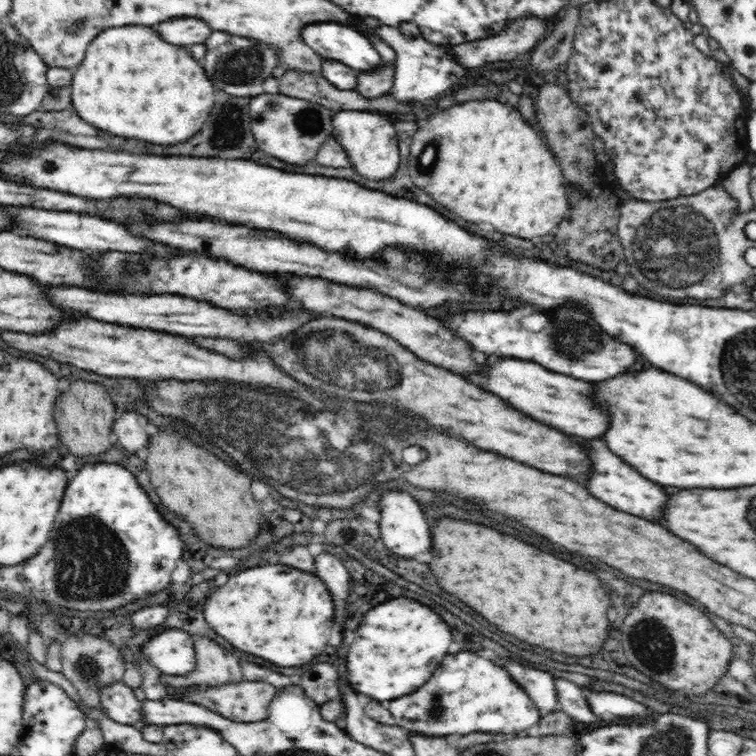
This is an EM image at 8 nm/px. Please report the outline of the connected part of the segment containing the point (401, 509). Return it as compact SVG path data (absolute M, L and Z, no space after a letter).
M390 490L382 496L379 512L381 515L379 532L385 548L400 558L416 558L420 554L430 554L432 550L430 524L426 522L422 508L412 496L398 490Z

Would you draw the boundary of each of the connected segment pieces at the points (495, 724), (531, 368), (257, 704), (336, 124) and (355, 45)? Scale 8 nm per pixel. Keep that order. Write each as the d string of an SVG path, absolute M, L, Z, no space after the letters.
M458 652L448 654L440 662L440 668L434 672L434 676L416 692L410 696L400 696L398 700L392 700L386 706L396 724L418 734L426 736L450 736L450 734L470 734L470 732L486 732L486 734L510 734L510 732L522 732L530 726L538 724L540 714L538 708L532 704L528 694L520 690L520 686L510 678L510 674L496 666L494 662L478 656L476 652Z
M484 356L481 360L484 361L481 373L468 379L482 389L496 394L512 408L566 434L582 438L600 438L606 432L608 416L588 400L588 394L592 392L592 386L588 382L548 372L546 368L540 368L540 364L526 360L494 356Z
M242 680L242 682L234 682L234 684L222 684L222 686L204 686L200 688L192 688L186 696L182 696L180 700L188 703L202 705L206 709L214 713L222 715L224 718L251 723L264 720L269 715L270 702L276 694L277 688L267 682L250 682Z
M343 110L333 111L332 136L340 143L351 160L354 170L368 180L386 180L396 174L400 164L398 135L394 118L378 112Z
M332 21L314 23L302 30L302 41L316 56L338 60L357 72L372 72L384 62L362 32Z

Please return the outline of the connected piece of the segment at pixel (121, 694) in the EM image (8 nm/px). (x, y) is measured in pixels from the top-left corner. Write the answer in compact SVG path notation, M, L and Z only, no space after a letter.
M121 680L118 682L112 682L112 684L106 684L104 688L100 688L100 703L102 703L102 710L108 717L120 724L128 724L137 728L144 727L144 721L142 721L142 703L136 699L134 691L129 686L126 686Z

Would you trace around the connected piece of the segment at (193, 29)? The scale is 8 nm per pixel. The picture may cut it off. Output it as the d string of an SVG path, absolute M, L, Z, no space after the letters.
M182 18L171 19L154 27L162 40L174 46L190 46L205 44L212 32L211 28L200 19Z

